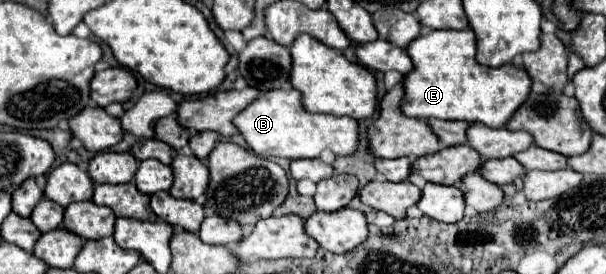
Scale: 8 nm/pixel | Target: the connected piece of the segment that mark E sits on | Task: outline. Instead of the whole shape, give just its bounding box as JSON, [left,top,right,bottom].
[402,29,532,127]

